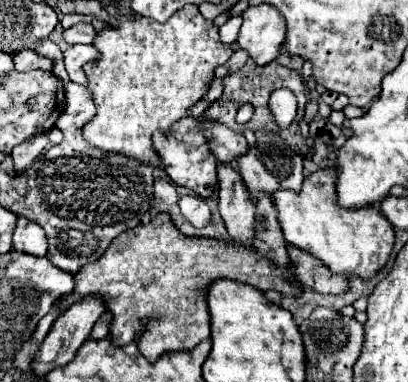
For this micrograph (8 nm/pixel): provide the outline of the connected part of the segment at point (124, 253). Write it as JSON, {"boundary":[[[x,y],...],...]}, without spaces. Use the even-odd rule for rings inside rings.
{"boundary":[[[162,212],[156,216],[154,224],[142,224],[136,230],[126,230],[118,238],[112,240],[112,246],[92,264],[84,266],[84,270],[78,270],[74,276],[74,292],[70,296],[58,298],[54,302],[54,308],[62,314],[68,310],[74,302],[80,302],[86,296],[100,294],[106,312],[112,314],[110,320],[110,340],[114,346],[126,346],[130,342],[136,342],[138,350],[144,354],[148,362],[156,362],[164,352],[178,352],[178,350],[192,350],[202,340],[210,338],[210,322],[208,322],[208,308],[206,300],[200,294],[200,288],[208,286],[212,280],[218,278],[230,278],[236,282],[252,284],[258,290],[278,290],[282,294],[300,294],[300,288],[292,286],[288,282],[290,272],[276,268],[268,258],[262,254],[236,246],[232,242],[220,242],[214,238],[190,238],[176,230],[176,226],[170,220],[170,214]]]}

